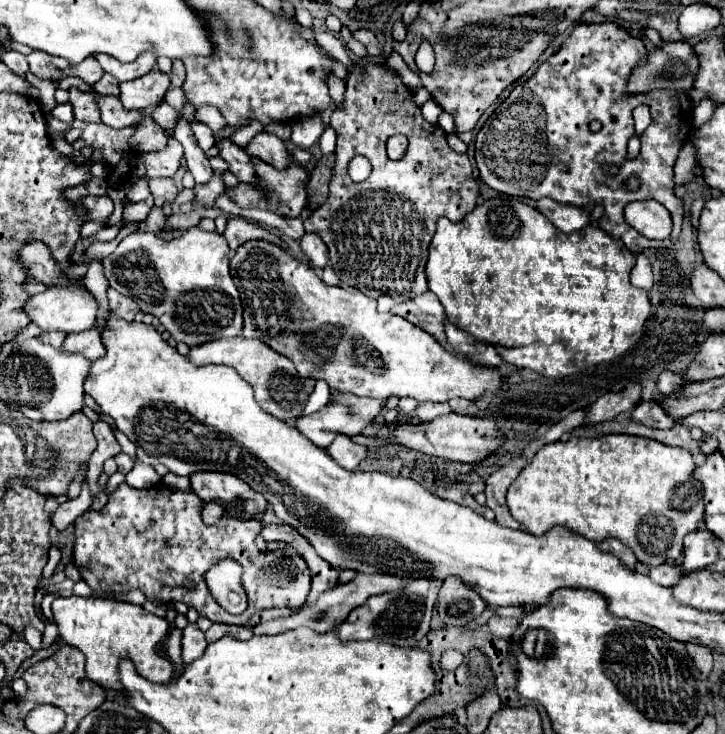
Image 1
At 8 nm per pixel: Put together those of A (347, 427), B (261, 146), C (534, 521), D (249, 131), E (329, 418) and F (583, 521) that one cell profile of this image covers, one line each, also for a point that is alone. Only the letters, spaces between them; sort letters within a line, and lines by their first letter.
A E
B
C F
D

